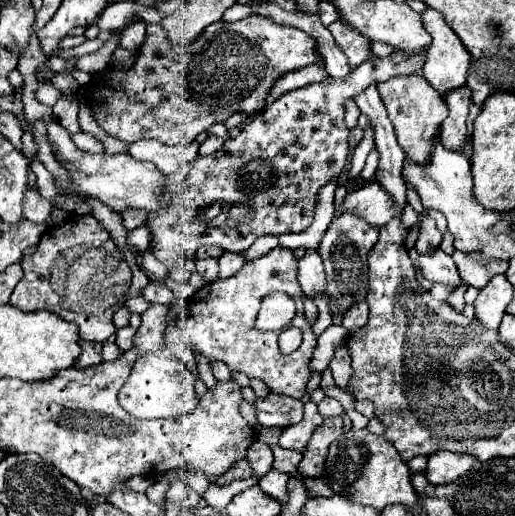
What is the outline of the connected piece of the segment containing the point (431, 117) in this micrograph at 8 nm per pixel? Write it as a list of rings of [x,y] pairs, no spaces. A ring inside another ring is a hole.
[[[420,74],[396,76],[392,80],[380,82],[378,92],[388,110],[388,118],[394,124],[396,140],[398,140],[400,148],[404,148],[406,158],[414,164],[428,164],[428,158],[432,154],[432,140],[438,136],[440,124],[448,116],[444,98]]]

